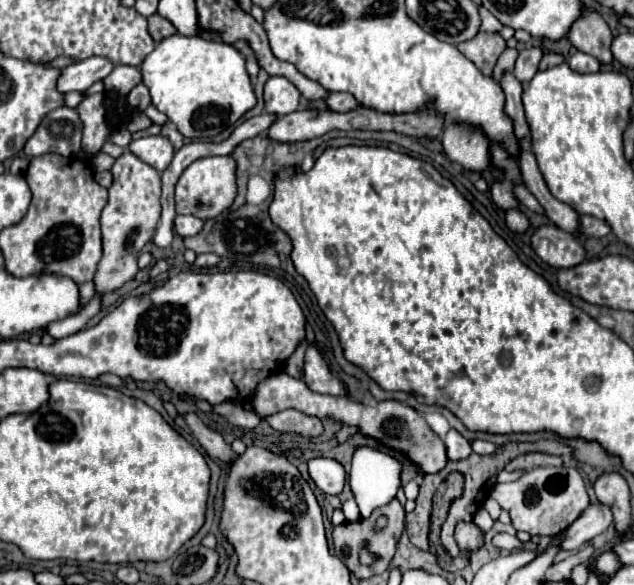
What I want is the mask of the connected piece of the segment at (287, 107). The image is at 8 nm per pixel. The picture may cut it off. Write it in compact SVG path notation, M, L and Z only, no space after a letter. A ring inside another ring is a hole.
M270 77L264 85L264 111L276 117L284 117L296 111L300 101L298 89L286 77Z

